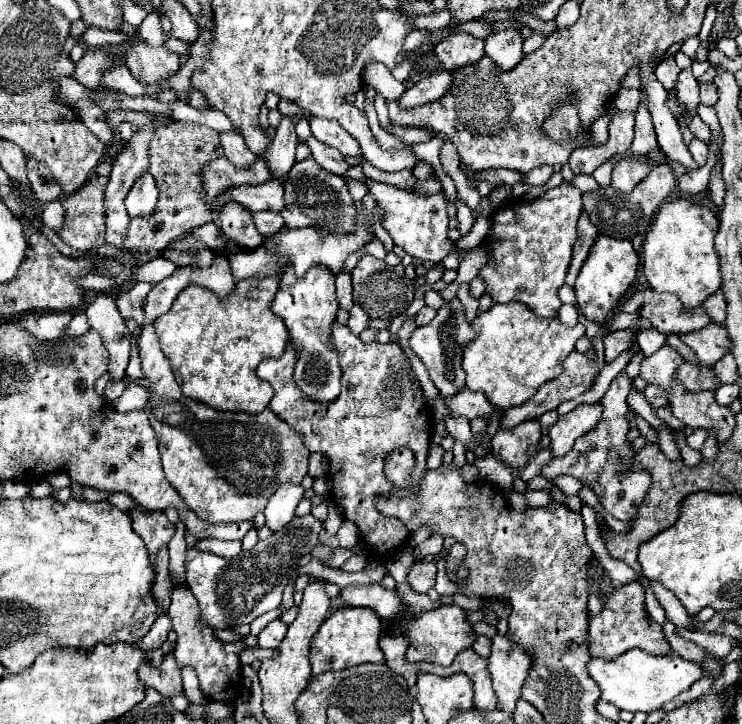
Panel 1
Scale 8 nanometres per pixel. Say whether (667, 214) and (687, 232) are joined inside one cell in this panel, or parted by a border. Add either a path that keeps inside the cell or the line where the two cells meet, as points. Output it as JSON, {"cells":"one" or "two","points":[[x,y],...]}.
{"cells":"one","points":[[679,220]]}

